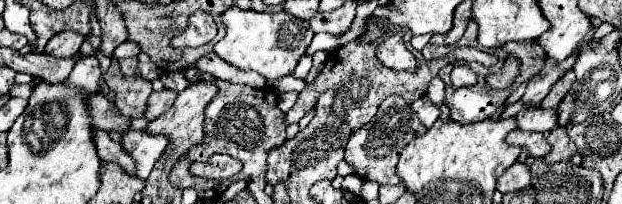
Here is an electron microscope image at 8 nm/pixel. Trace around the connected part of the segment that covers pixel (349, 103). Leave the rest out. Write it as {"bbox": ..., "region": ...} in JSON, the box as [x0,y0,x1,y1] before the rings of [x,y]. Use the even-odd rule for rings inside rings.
{"bbox":[285,26,445,131],"region":[[[404,26],[395,27],[393,31],[403,33],[405,46],[415,55],[415,59],[417,59],[417,69],[415,69],[413,73],[389,69],[389,67],[385,67],[385,65],[377,59],[375,51],[377,51],[377,46],[382,42],[381,40],[374,41],[378,43],[377,45],[375,45],[375,43],[373,43],[373,45],[363,45],[363,43],[351,41],[351,43],[347,43],[347,45],[343,45],[343,47],[337,47],[335,51],[329,53],[329,59],[327,59],[323,71],[317,75],[317,79],[315,79],[313,83],[309,83],[309,85],[301,91],[301,95],[299,95],[297,103],[293,105],[293,109],[289,109],[289,111],[285,113],[285,125],[297,123],[303,115],[307,115],[307,113],[317,105],[319,97],[321,97],[327,89],[333,89],[333,91],[335,91],[333,111],[343,117],[343,121],[351,127],[351,131],[357,131],[357,129],[361,129],[365,123],[369,123],[371,117],[377,113],[377,107],[381,105],[381,101],[387,99],[387,97],[393,95],[393,93],[401,95],[407,103],[413,103],[415,99],[421,99],[421,97],[427,93],[429,81],[431,81],[433,77],[437,77],[437,71],[441,69],[441,65],[443,65],[445,61],[443,61],[443,59],[441,59],[441,61],[425,61],[425,59],[421,57],[421,53],[413,49],[411,45],[411,31],[403,27]]]}

